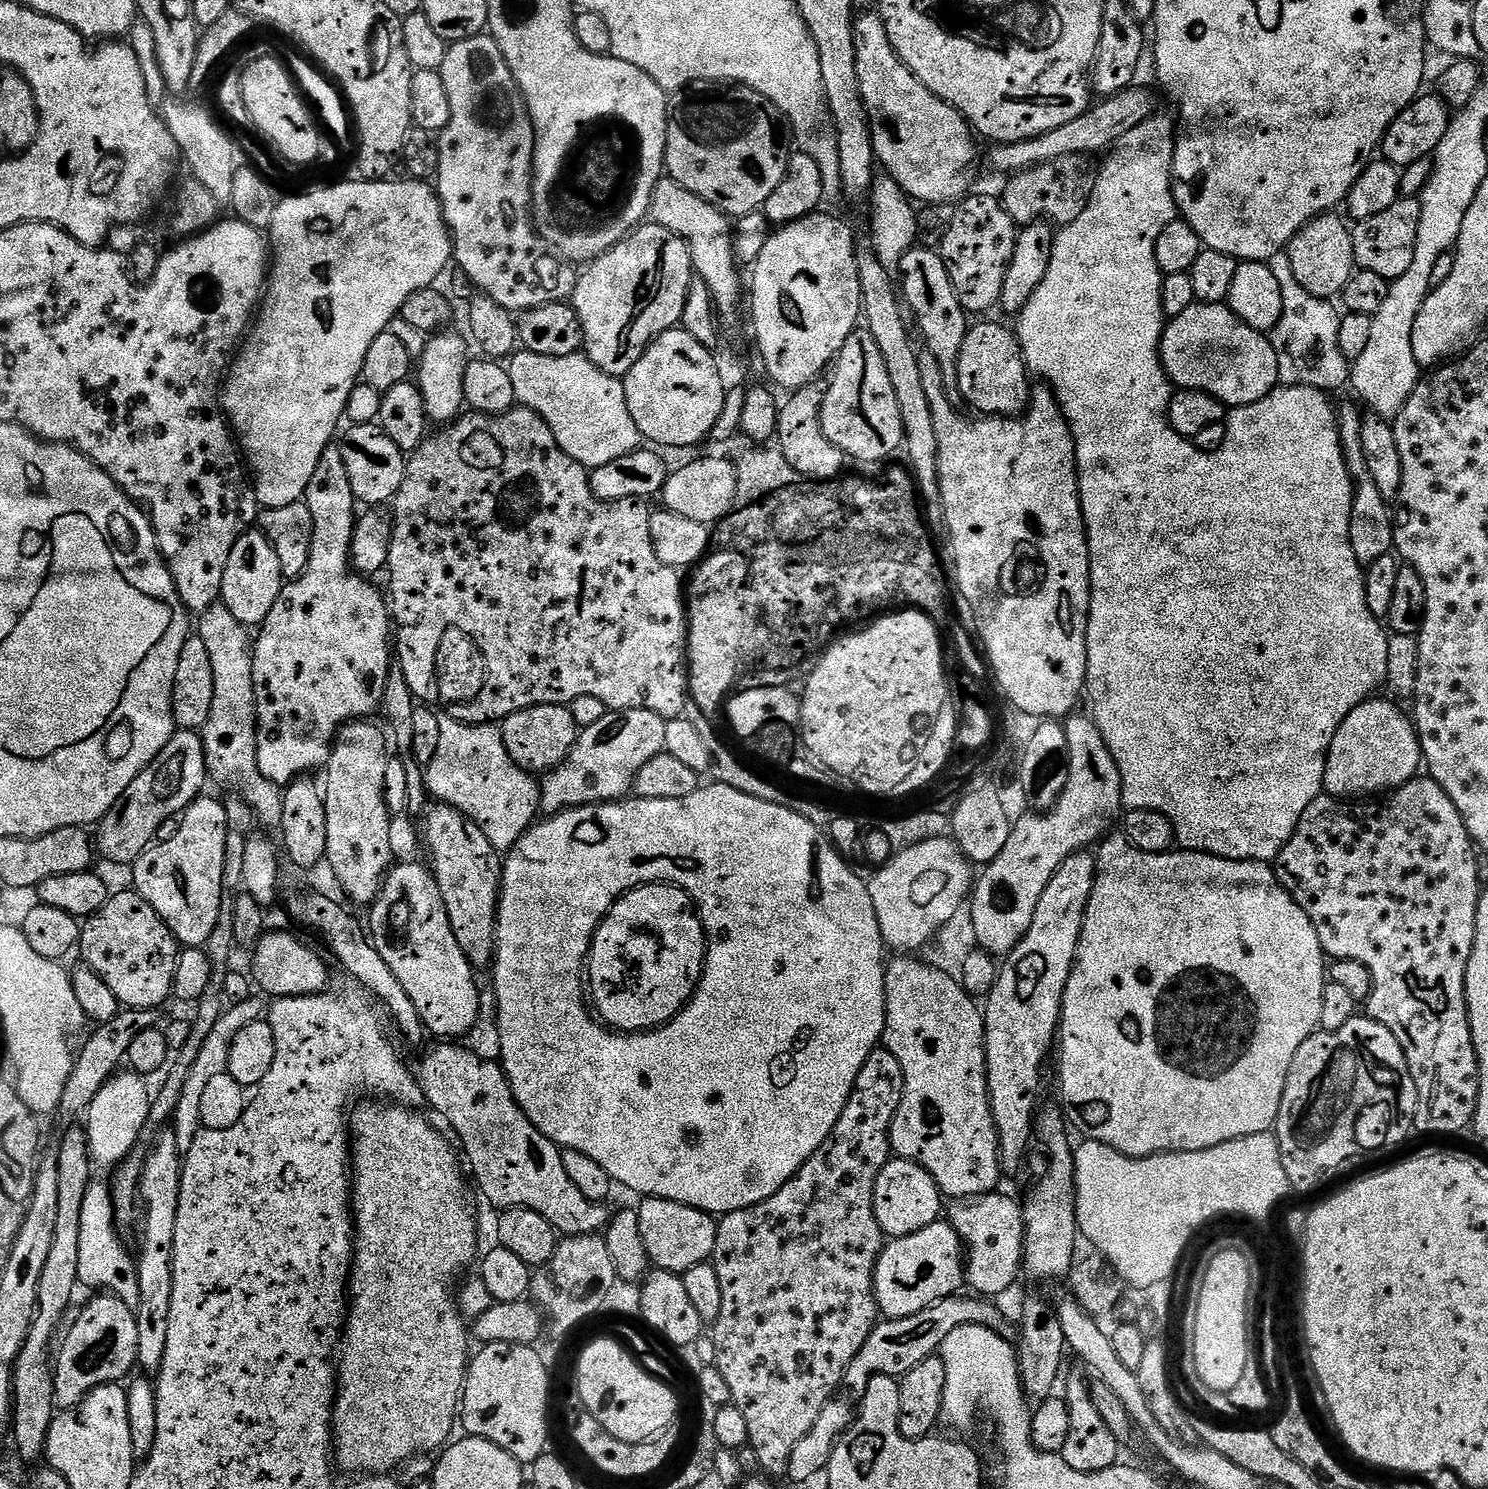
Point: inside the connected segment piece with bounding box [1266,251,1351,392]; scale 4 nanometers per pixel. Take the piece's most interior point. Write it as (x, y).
(1306, 339)

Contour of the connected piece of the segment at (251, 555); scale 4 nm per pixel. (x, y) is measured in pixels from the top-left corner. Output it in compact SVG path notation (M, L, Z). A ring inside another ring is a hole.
M249 530L240 535L238 542L234 542L234 550L230 550L230 562L226 562L226 574L222 574L220 600L239 623L259 626L264 623L270 610L274 610L274 602L278 602L278 594L285 583L274 546L270 546L263 532Z

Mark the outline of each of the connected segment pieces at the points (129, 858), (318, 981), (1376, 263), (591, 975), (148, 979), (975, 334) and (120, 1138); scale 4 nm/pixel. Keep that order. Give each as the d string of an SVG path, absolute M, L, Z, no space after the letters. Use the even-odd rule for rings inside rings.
M180 730L170 738L168 745L126 786L122 798L99 821L98 852L116 864L131 866L141 852L157 839L156 831L168 819L179 817L185 808L205 791L204 780L209 779L204 741L196 730ZM156 836L156 837L155 837Z
M265 931L264 935L255 941L252 950L251 975L254 977L255 987L261 993L269 992L269 997L316 996L329 987L328 968L324 965L323 958L288 932Z
M1399 199L1390 206L1390 210L1382 210L1380 214L1359 221L1352 228L1354 242L1354 258L1363 271L1373 272L1389 282L1396 280L1406 270L1410 270L1410 262L1414 262L1414 246L1420 221L1419 199Z
M663 882L630 889L592 935L586 984L599 1019L607 1027L627 1033L655 1030L671 1022L696 993L707 949L700 915L684 889Z
M134 890L109 895L107 902L93 916L83 921L80 930L79 955L84 955L83 963L100 976L102 982L114 992L114 998L119 1000L125 1009L159 1009L160 1004L170 1000L176 959L182 951L176 935L169 930L166 922L143 900Z
M976 324L969 327L966 338L962 342L962 350L956 359L955 387L960 387L960 396L972 408L977 408L977 413L989 416L1021 415L1028 407L1030 399L1030 373L1028 365L1024 363L1024 355L1020 349L1020 339L1016 337L1011 327L1003 328L1000 324Z
M134 1072L119 1073L107 1081L86 1111L88 1122L84 1131L93 1163L100 1169L113 1169L133 1150L144 1126L149 1123L152 1094L144 1084L145 1079Z

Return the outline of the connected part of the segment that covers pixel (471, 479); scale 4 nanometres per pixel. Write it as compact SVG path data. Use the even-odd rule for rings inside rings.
M514 406L508 412L501 412L499 416L488 416L485 412L468 410L457 416L447 426L433 431L425 439L424 443L415 452L411 453L404 469L404 481L394 501L396 512L394 511L394 519L392 521L392 541L390 542L388 563L386 565L386 573L388 572L388 588L386 587L386 592L390 597L390 615L394 621L394 656L398 661L398 667L400 667L402 674L406 678L406 686L410 686L412 695L416 697L417 701L423 702L428 706L431 706L436 701L436 684L434 684L434 670L432 670L432 648L436 648L436 634L440 634L438 632L440 628L454 628L454 630L460 630L466 638L470 638L470 642L474 642L474 646L482 652L482 658L484 658L482 686L480 686L480 692L478 692L478 718L470 718L470 724L502 722L510 714L514 714L518 710L532 708L536 704L562 704L568 706L571 705L574 698L582 698L583 696L598 698L598 702L602 702L614 712L641 708L642 710L650 710L654 714L663 716L667 721L684 715L684 709L690 703L688 694L688 665L686 663L688 659L686 588L685 585L684 588L680 585L681 573L677 569L666 566L662 562L662 558L658 558L658 554L654 550L654 542L650 538L650 518L652 517L653 509L651 507L648 508L648 504L649 501L644 498L622 498L621 500L600 500L597 498L592 493L589 469L578 463L574 458L570 458L570 454L566 454L561 450L554 438L554 434L550 430L550 426L546 426L543 418L529 408Z

